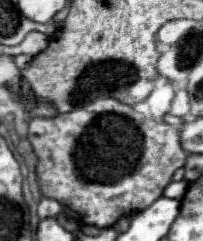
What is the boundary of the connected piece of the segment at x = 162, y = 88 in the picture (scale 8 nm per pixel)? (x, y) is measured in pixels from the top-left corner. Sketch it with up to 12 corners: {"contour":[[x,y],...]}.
{"contour":[[160,81],[144,105],[152,119],[170,111],[174,85]]}

